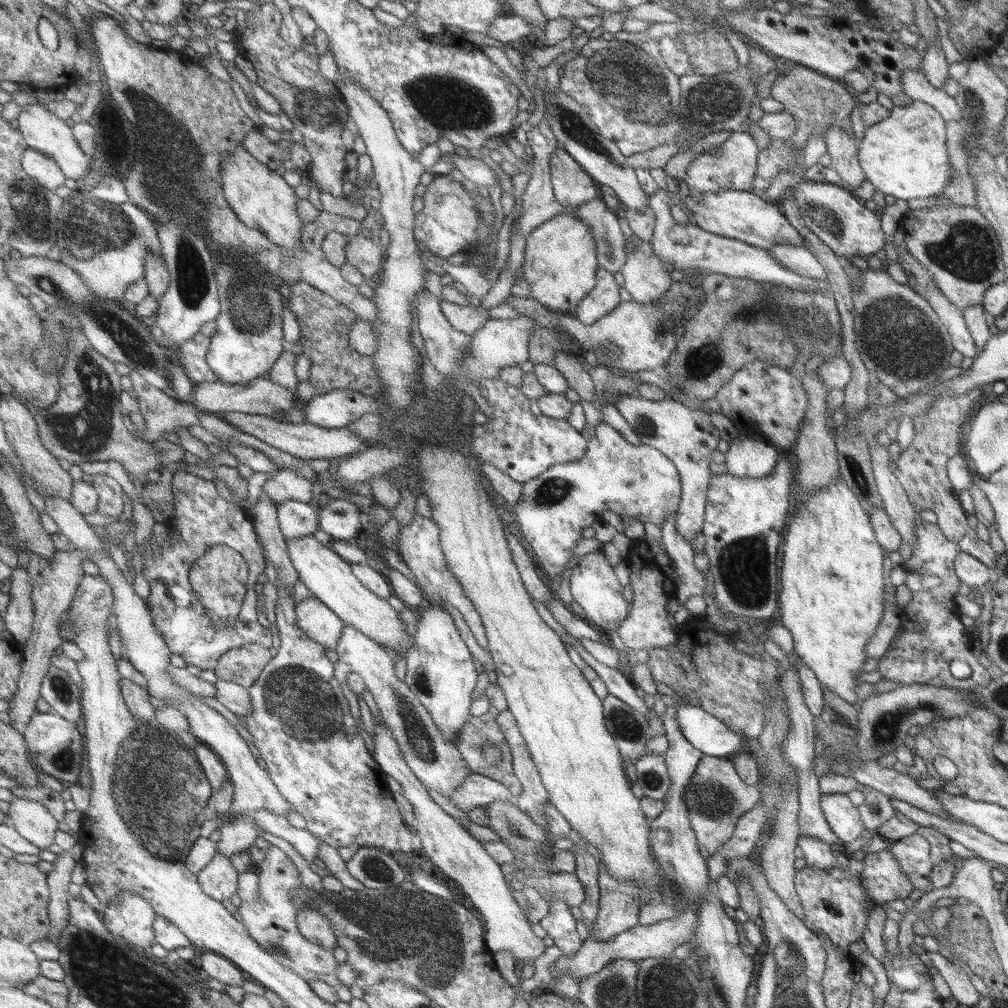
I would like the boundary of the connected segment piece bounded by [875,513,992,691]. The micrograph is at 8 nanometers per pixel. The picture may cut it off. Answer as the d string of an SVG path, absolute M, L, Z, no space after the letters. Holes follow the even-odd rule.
M916 513L915 525L915 545L912 553L907 560L903 560L900 568L905 572L905 586L911 590L911 600L900 610L899 637L891 641L890 646L879 658L879 663L875 672L880 675L881 681L893 681L901 686L910 684L922 684L937 688L949 687L958 691L970 691L975 687L985 686L992 678L989 670L985 670L971 653L972 638L967 632L967 628L959 621L960 615L957 614L954 607L954 596L957 593L959 585L958 578L954 573L953 561L959 554L958 545L949 541L937 529L936 525L931 525L921 521ZM951 660L960 660L966 662L971 668L971 675L965 680L956 680L949 674L949 662Z

